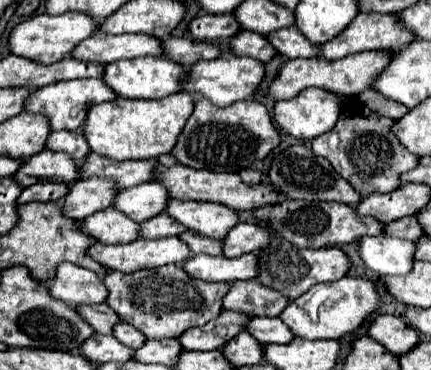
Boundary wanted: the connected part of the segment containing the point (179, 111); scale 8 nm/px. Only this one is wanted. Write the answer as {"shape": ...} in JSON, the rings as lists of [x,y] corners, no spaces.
{"shape":[[[175,93],[163,99],[115,99],[107,103],[93,105],[87,113],[87,123],[85,123],[85,137],[89,141],[91,151],[103,155],[111,153],[105,157],[111,159],[155,159],[163,153],[169,153],[187,119],[191,117],[191,111],[195,109],[195,101],[187,93]]]}

